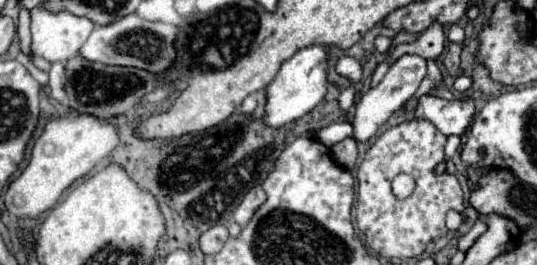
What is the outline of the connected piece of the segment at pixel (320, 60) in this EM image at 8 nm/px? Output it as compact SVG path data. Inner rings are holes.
M307 46L299 50L291 60L287 60L275 80L265 88L267 90L267 106L265 118L269 126L285 126L301 116L309 114L319 102L323 102L327 94L327 68L329 68L329 54L323 46Z

